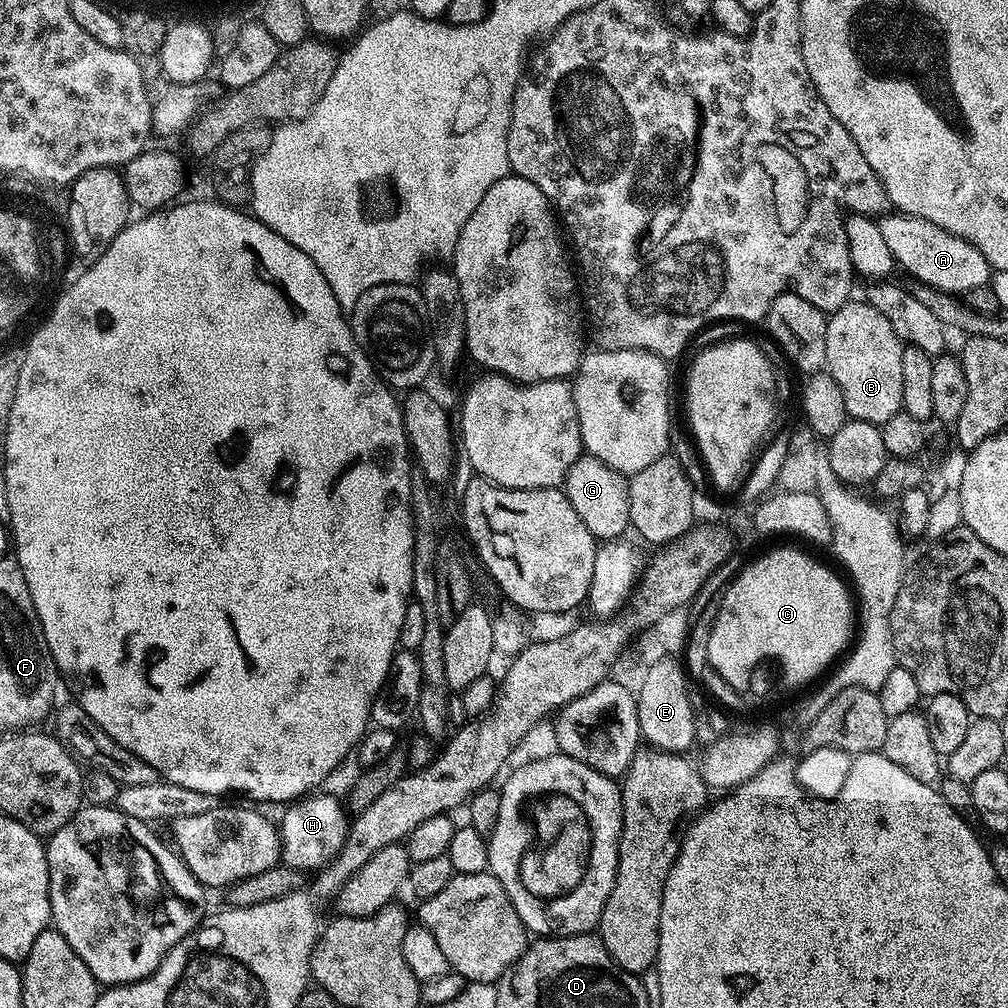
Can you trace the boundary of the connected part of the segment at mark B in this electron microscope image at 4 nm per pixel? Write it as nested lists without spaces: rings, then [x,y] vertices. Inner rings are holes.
[[[849,302],[836,309],[828,316],[826,326],[826,371],[840,387],[844,405],[849,417],[854,420],[865,420],[877,426],[883,426],[894,414],[898,414],[904,406],[902,402],[902,354],[906,344],[898,334],[894,334],[894,326],[874,310],[867,302]]]

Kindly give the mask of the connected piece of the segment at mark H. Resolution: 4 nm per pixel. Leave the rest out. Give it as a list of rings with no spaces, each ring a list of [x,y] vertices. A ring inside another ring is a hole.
[[[320,794],[305,795],[303,798],[289,803],[283,809],[283,811],[285,810],[284,821],[279,821],[278,824],[280,850],[283,863],[290,868],[323,869],[328,861],[340,853],[348,837],[350,816],[341,797],[329,794],[316,795]]]

